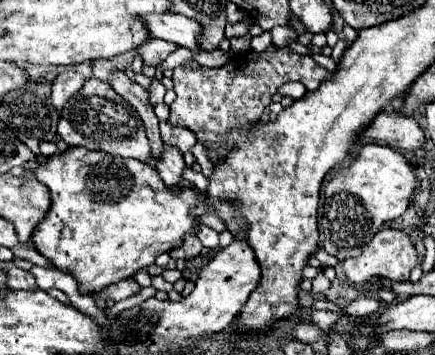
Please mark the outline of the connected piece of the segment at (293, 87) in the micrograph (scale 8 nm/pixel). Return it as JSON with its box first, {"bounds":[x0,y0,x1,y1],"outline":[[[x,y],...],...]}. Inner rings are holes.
{"bounds":[277,82,307,98],"outline":[[[287,82],[287,84],[283,84],[279,90],[277,90],[281,96],[291,96],[291,98],[303,98],[305,96],[305,92],[307,92],[307,88],[301,84],[301,82]]]}

